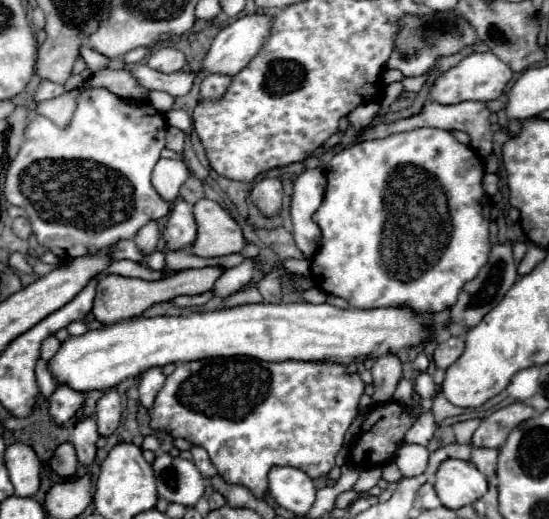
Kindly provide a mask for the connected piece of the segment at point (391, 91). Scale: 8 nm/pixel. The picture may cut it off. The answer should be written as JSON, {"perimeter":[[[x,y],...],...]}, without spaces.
{"perimeter":[[[396,81],[396,83],[390,83],[388,87],[386,87],[386,95],[384,95],[384,101],[382,101],[382,107],[388,107],[388,105],[392,105],[396,99],[398,99],[398,95],[404,91],[404,85],[400,83],[400,81]]]}

